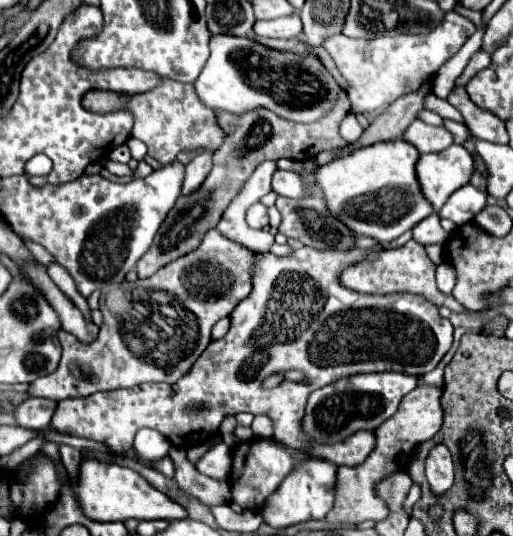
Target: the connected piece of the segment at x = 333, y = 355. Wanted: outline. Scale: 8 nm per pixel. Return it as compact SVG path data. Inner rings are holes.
M376 244L374 248L350 248L350 250L316 250L316 248L308 248L308 246L302 246L300 250L292 252L290 256L274 256L272 252L256 252L254 256L254 266L252 266L252 292L250 296L246 296L236 308L234 312L230 314L230 330L224 338L220 340L212 340L208 344L208 348L202 352L202 356L194 362L194 366L190 368L190 372L186 376L182 376L176 384L140 384L140 386L134 386L134 388L122 388L122 390L112 390L112 392L96 392L92 396L86 396L86 398L78 398L78 400L62 400L58 402L58 408L52 416L52 422L50 426L62 434L70 434L70 436L78 436L78 438L88 438L88 440L94 440L98 444L106 444L114 454L118 456L126 456L126 452L130 450L134 442L134 434L140 430L140 428L154 428L158 430L160 434L164 434L172 446L176 448L190 448L194 446L194 442L208 442L210 438L214 438L218 434L218 426L222 422L222 418L226 414L238 414L238 412L252 412L252 414L264 414L272 420L272 428L274 428L274 438L286 446L298 446L298 448L304 448L308 446L306 438L302 436L300 432L300 418L304 414L304 404L306 404L306 398L312 390L316 388L322 388L342 376L352 376L352 374L360 374L360 372L384 372L384 370L392 370L392 372L404 372L404 374L426 374L430 370L434 370L438 366L438 362L442 360L442 356L450 350L452 346L452 324L450 320L438 316L438 308L428 302L426 298L422 296L416 296L416 294L390 294L390 296L368 296L368 294L360 294L360 292L352 292L348 290L346 286L342 286L340 282L340 274L346 270L346 266L354 266L358 262L364 262L368 260L368 256L372 252L382 252L386 250L384 244ZM284 370L300 370L304 374L304 380L302 382L284 382L280 384L278 388L272 388L272 390L262 390L260 388L260 382L264 380L264 376L268 374L274 374L274 372L284 372Z

